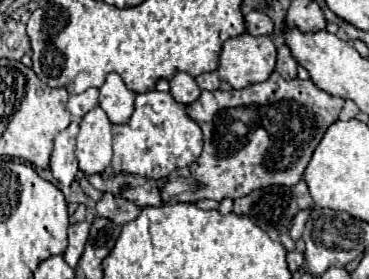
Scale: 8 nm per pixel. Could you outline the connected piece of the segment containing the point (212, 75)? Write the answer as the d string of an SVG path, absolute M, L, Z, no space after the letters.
M206 72L206 74L200 74L196 78L200 90L218 90L220 86L220 80L218 80L218 74L216 72Z

